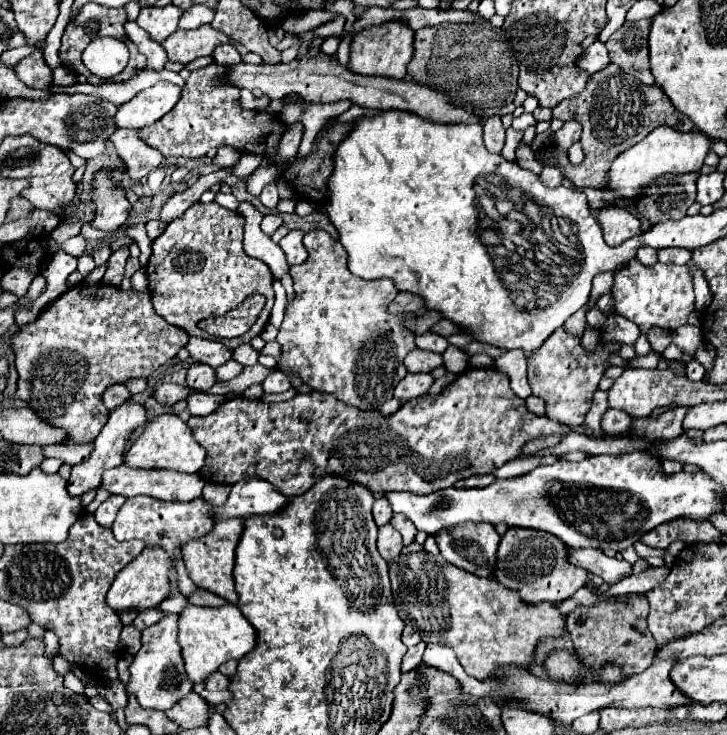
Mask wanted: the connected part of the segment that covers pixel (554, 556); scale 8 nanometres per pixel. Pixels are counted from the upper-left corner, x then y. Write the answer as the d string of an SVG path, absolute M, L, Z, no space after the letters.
M509 528L501 538L493 580L509 590L519 592L525 604L539 604L539 602L559 604L571 598L585 584L587 578L589 574L583 568L569 564L565 544L553 534L539 530L535 532L529 528Z

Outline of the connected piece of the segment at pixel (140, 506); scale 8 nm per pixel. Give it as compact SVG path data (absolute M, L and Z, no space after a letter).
M133 496L133 498L127 498L121 510L117 512L111 532L119 542L141 538L141 540L147 540L147 546L157 544L157 546L163 546L169 554L173 554L175 546L181 546L187 540L205 536L213 528L213 518L209 516L211 508L213 506L207 504L203 498L193 502L159 502L151 496Z

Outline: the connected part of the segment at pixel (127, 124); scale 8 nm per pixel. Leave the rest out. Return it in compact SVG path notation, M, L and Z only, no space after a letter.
M157 82L153 88L139 92L133 100L119 106L115 124L119 128L145 128L163 118L179 102L181 88L171 82Z

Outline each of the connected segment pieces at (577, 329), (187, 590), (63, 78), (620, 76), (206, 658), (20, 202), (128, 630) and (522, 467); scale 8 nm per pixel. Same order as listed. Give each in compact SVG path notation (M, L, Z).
M583 306L577 312L575 312L575 314L570 316L566 320L565 324L563 325L563 328L565 328L568 334L571 334L572 336L577 336L577 337L580 337L583 335L585 331L585 326L586 326L587 311L588 311L588 308L586 306Z
M180 549L175 551L175 558L179 590L185 597L189 597L191 594L193 594L193 592L195 592L197 586L195 586L187 573Z
M59 66L59 68L53 70L53 82L59 84L59 86L75 84L75 74L71 74L71 72L67 72L63 66Z
M609 64L607 68L591 74L583 92L579 92L579 96L573 96L571 100L563 100L563 104L555 106L553 116L563 122L579 120L583 124L581 144L583 144L585 160L581 162L581 166L571 166L567 152L563 152L563 150L557 150L557 152L537 150L535 158L541 164L557 162L563 176L567 180L571 180L577 188L595 188L595 190L607 188L607 172L611 168L613 158L619 156L621 152L625 152L627 148L631 148L633 144L637 144L651 130L655 130L659 126L671 126L679 132L691 132L695 128L695 124L691 124L691 120L671 104L667 94L657 84L645 86L645 84L637 82L633 76L629 76L621 68L617 68L617 64Z
M187 604L179 614L179 644L185 660L185 670L191 682L205 682L225 660L239 660L255 646L255 628L239 612L235 604L223 606L193 606Z
M17 196L15 200L11 200L11 208L9 208L9 212L7 212L5 223L21 220L21 218L25 218L31 210L33 210L31 202L25 200L23 196Z
M132 624L124 626L120 634L120 642L127 653L135 655L142 646L141 632Z
M521 454L519 458L507 462L503 468L497 468L495 476L497 478L515 478L515 476L527 474L531 468L537 468L543 464L553 464L559 460L559 456L525 456L525 454Z

